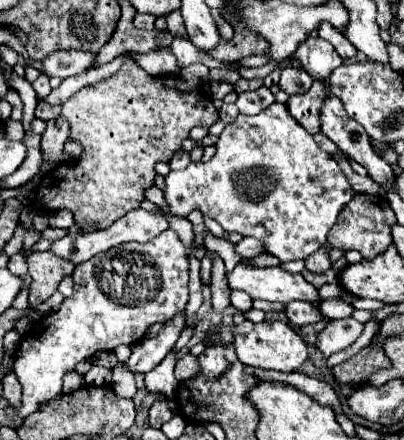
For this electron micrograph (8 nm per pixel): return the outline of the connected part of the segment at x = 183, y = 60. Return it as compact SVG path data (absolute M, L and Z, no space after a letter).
M174 38L171 43L171 50L176 56L177 64L180 68L185 68L191 64L202 63L209 69L220 68L225 65L237 67L237 63L218 61L202 50L198 49L190 40L184 38Z

